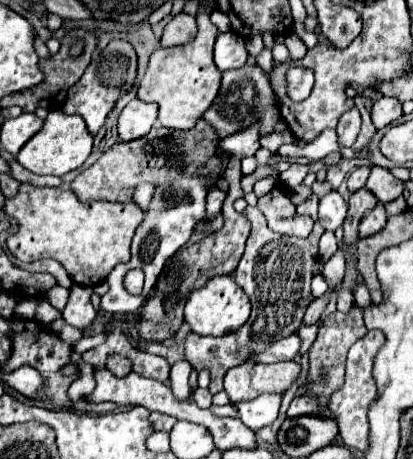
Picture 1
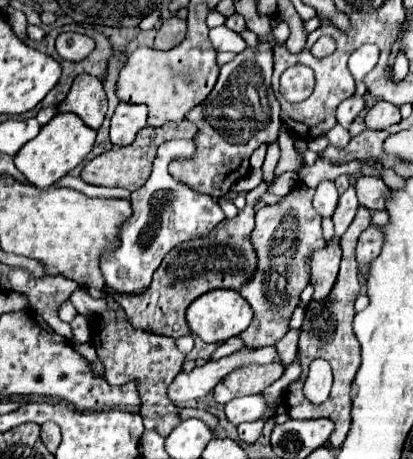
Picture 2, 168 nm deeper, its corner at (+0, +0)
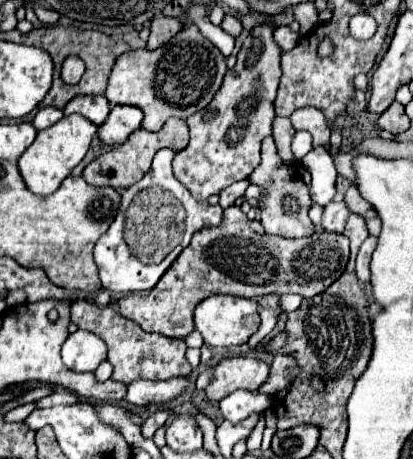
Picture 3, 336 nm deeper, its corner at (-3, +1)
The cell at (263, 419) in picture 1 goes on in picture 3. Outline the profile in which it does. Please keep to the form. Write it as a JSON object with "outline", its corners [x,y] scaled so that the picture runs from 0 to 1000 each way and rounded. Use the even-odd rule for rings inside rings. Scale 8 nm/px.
{"outline":[[[571,850],[533,876],[538,906],[562,924],[581,924],[605,902],[625,902],[644,889],[654,889],[649,863],[630,854],[600,854],[600,850]]]}

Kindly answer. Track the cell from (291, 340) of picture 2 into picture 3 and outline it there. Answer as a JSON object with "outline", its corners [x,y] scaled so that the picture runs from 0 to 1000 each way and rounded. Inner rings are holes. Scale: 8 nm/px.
{"outline":[[[668,771],[663,789],[659,789],[654,824],[649,824],[649,832],[639,832],[639,841],[625,854],[668,858],[668,854],[697,845],[702,832],[722,815],[726,815],[726,797],[722,797],[722,789],[717,789],[717,780],[707,771]]]}

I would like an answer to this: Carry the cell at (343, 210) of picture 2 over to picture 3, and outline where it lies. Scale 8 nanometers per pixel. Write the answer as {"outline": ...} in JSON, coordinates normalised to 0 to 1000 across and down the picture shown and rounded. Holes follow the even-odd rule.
{"outline":[[[828,436],[828,440],[799,440],[789,453],[785,453],[785,471],[780,471],[780,492],[794,501],[794,505],[833,505],[833,492],[838,492],[838,479],[847,471],[847,453],[843,444]]]}

